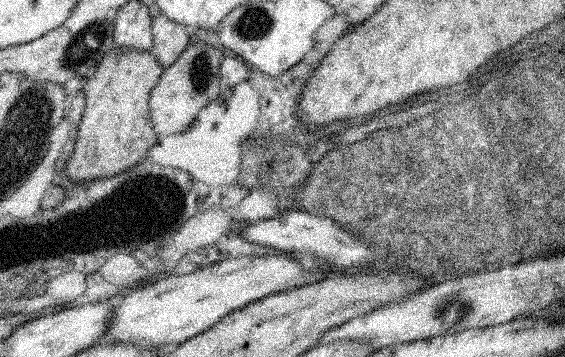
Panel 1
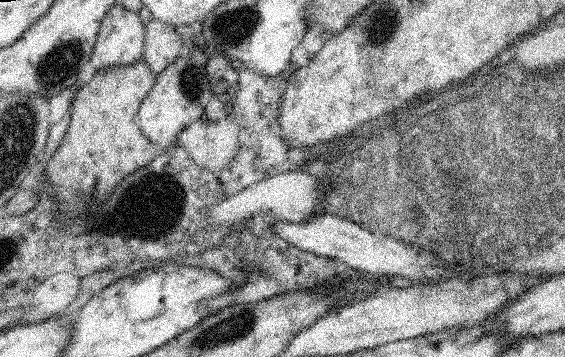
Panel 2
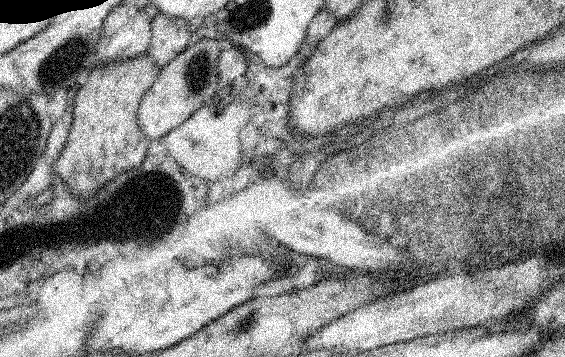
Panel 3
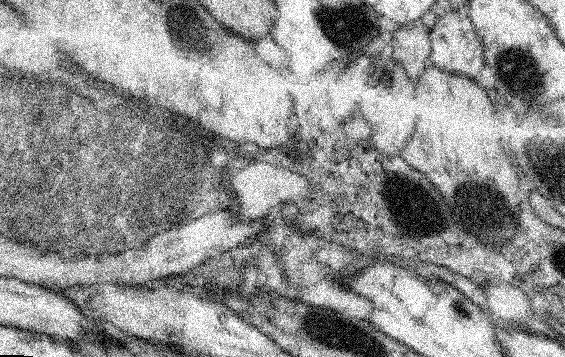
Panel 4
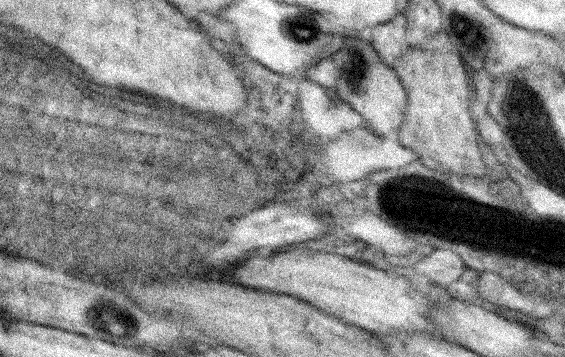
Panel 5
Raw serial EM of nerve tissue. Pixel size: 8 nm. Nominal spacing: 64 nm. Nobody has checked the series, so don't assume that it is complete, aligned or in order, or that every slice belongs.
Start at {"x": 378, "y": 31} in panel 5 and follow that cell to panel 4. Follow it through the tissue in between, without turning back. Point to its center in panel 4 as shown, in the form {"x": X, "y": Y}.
{"x": 410, "y": 44}

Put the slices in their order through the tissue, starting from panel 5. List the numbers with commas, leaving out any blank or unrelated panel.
5, 1, 3, 2, 4

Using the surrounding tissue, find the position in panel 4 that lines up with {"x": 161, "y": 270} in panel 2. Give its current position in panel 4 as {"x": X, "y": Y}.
{"x": 397, "y": 269}

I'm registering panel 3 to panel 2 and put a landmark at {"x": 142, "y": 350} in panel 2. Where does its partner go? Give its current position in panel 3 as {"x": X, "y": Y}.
{"x": 146, "y": 349}

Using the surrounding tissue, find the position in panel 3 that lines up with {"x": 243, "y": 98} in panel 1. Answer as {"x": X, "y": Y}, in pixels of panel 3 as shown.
{"x": 246, "y": 90}

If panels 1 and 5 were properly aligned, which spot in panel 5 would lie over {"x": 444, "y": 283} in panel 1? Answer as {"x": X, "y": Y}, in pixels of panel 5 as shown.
{"x": 122, "y": 289}

